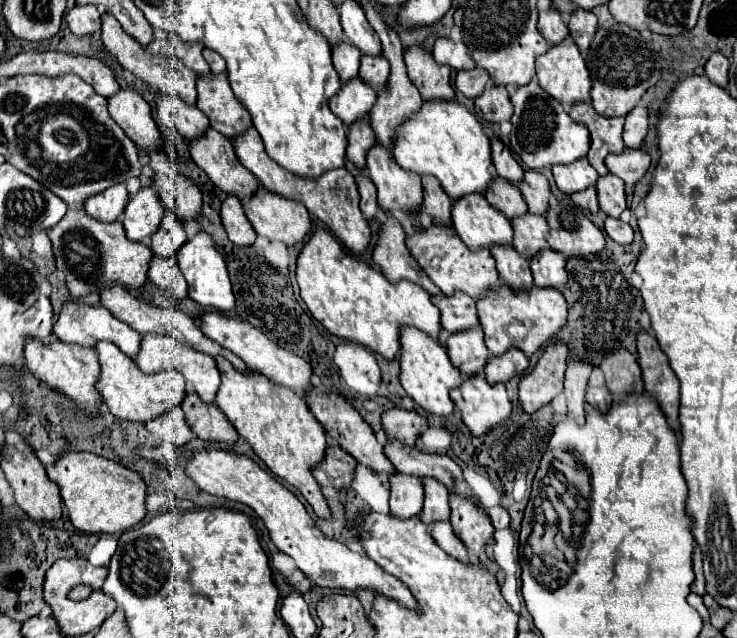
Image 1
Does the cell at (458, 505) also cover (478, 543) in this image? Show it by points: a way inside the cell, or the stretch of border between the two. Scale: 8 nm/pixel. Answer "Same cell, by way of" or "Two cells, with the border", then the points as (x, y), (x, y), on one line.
Same cell, by way of (467, 520), (470, 532), (479, 539)

